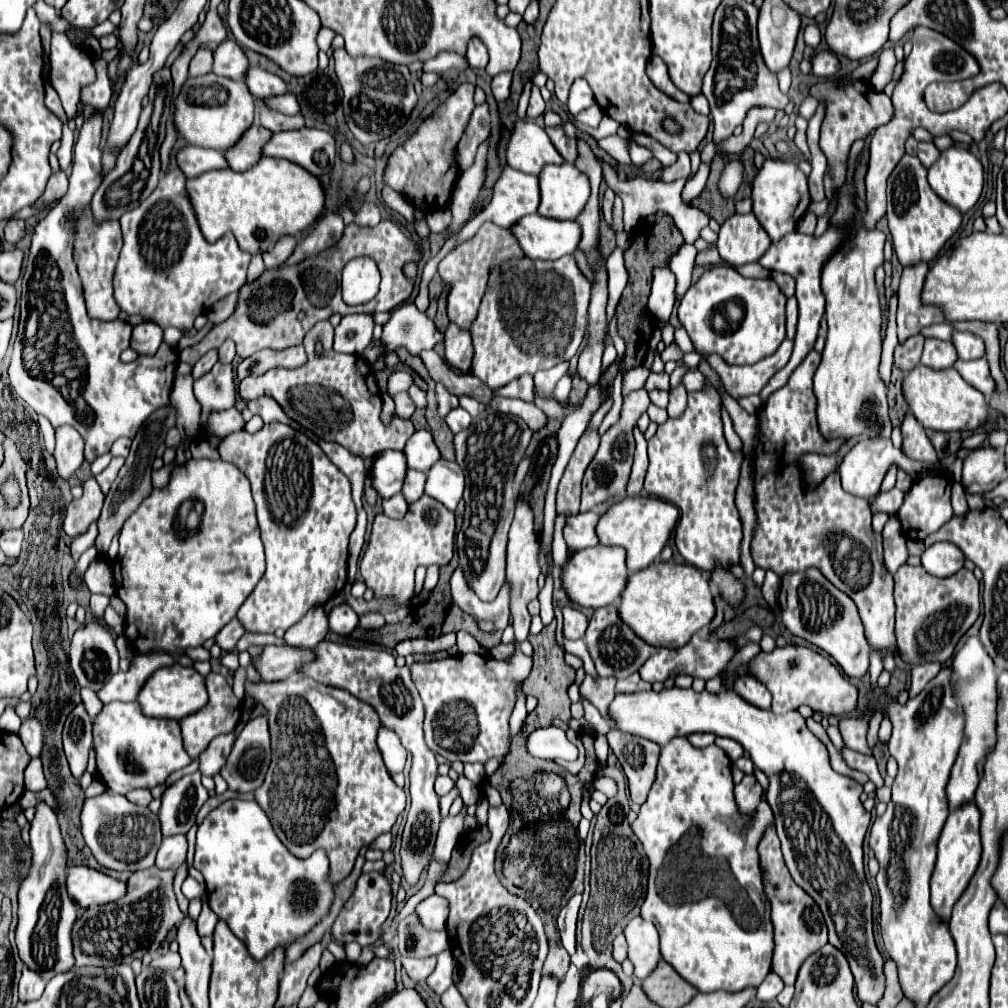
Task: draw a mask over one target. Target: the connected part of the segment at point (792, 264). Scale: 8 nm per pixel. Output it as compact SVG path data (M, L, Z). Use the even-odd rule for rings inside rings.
M827 228L827 232L817 240L815 236L805 236L805 234L789 234L785 236L785 240L781 240L781 244L771 244L771 248L763 254L763 258L759 260L759 264L767 270L777 270L777 272L785 272L789 276L795 278L797 282L797 300L799 300L799 324L797 324L797 336L795 336L795 348L793 348L793 356L789 360L789 364L785 368L781 368L781 372L777 372L769 384L761 390L761 398L763 402L769 398L771 392L779 390L781 386L787 384L789 376L793 374L793 370L803 362L803 356L813 350L813 344L817 340L817 332L819 332L819 322L825 314L825 298L821 294L821 288L819 288L819 278L821 278L821 268L823 268L823 262L837 250L837 246L843 242L843 236L845 234L851 234L851 230L841 230L841 228Z

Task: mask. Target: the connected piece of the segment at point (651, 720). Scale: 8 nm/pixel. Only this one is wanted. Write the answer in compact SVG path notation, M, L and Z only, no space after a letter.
M663 688L661 692L635 692L635 694L617 694L609 706L613 720L623 732L637 734L641 738L649 738L659 746L665 746L675 736L689 736L693 732L711 732L715 736L725 736L737 740L749 754L755 766L759 766L769 776L769 792L767 800L775 814L777 836L781 840L781 850L785 864L793 876L793 880L817 902L817 906L825 914L825 922L829 928L829 944L845 954L849 960L851 972L855 976L857 998L861 1002L877 1006L885 992L885 972L883 972L883 956L875 946L873 938L873 894L863 870L863 840L869 830L871 814L863 808L861 792L863 786L855 780L837 774L827 756L827 748L823 742L809 732L803 716L797 710L787 714L775 714L773 710L761 710L743 700L737 692L723 688L719 694L711 694L707 690L695 692L693 688Z

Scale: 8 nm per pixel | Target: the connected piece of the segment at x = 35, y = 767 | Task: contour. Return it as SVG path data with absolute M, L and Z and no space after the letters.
M33 758L25 770L25 790L43 790L47 786L45 774L43 774L43 766L39 758Z

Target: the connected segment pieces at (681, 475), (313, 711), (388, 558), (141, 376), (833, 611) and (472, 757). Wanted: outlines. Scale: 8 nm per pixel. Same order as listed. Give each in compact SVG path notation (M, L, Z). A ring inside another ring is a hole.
M705 380L705 388L689 394L687 410L677 420L667 420L665 428L657 428L655 436L649 440L649 470L645 476L645 490L651 496L663 498L677 506L679 524L675 528L675 544L679 554L693 566L701 570L711 570L715 562L729 568L729 562L739 562L739 542L741 542L741 522L735 508L735 488L739 480L741 454L733 454L723 436L721 422L721 394L719 388Z
M299 674L277 682L245 682L245 692L265 706L273 736L271 766L263 786L255 790L255 802L271 820L275 834L295 856L305 858L313 850L325 848L331 860L331 880L345 880L353 870L359 850L377 836L391 832L397 816L405 810L407 796L391 780L377 746L377 732L381 728L377 712L341 688L325 686Z
M431 496L409 504L409 512L401 520L379 514L373 522L373 532L365 556L361 560L361 576L367 588L375 590L375 598L393 594L399 600L407 600L415 586L415 568L439 564L445 566L455 552L455 514Z
M93 116L91 120L85 120L83 128L79 130L79 140L73 148L73 170L69 176L69 190L67 196L53 204L44 218L35 226L35 234L31 240L31 250L23 264L23 288L19 296L21 304L21 320L19 320L19 332L13 344L13 358L9 366L9 378L15 392L39 414L49 418L49 422L57 428L63 424L69 424L77 428L77 432L85 438L85 460L92 463L97 457L110 451L117 438L133 438L139 430L139 426L147 420L151 412L155 412L159 406L165 406L169 402L169 394L175 380L175 370L179 362L179 354L175 346L161 344L157 354L153 356L139 356L131 364L121 362L121 352L130 346L133 327L125 320L97 320L87 314L87 306L83 300L83 286L77 272L77 264L73 260L73 242L75 232L67 230L63 226L63 218L73 212L81 212L93 198L93 192L99 188L103 180L103 162L101 162L101 116Z
M811 568L805 572L783 576L779 600L781 600L781 620L791 634L825 650L831 658L837 660L837 664L849 678L861 678L867 674L869 654L873 646L865 636L859 610L855 602L847 594L837 590L821 572Z
M519 648L507 660L495 660L481 654L459 654L445 660L415 662L411 666L413 682L425 704L425 742L427 746L447 758L449 762L481 762L491 758L503 758L511 752L509 718L517 702L517 688L525 682L533 668L533 658L525 656Z

